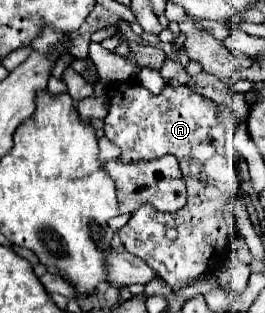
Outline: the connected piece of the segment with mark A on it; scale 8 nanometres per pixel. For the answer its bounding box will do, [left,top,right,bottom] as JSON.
[105,82,241,290]

